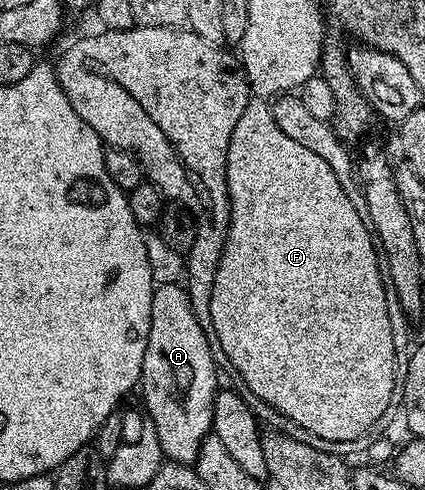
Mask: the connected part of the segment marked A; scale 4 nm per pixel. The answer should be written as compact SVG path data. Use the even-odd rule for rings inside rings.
M163 283L155 286L154 296L152 297L152 325L148 329L148 345L144 349L144 365L142 366L142 377L140 380L140 392L142 391L142 399L146 402L145 414L156 425L156 437L162 446L162 454L169 462L184 463L187 465L193 464L194 460L198 458L198 450L202 444L202 440L212 431L212 409L211 405L214 403L214 396L219 390L218 384L220 372L214 366L214 358L212 357L212 349L208 345L208 335L204 333L204 329L200 329L200 321L196 321L196 317L192 313L192 301L190 295L187 293L185 286L178 283Z

